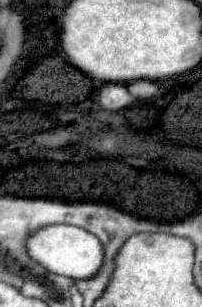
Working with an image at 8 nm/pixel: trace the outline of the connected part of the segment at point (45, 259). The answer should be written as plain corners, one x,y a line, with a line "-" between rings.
49,225
43,229
37,229
33,233
29,233
27,237
27,255
41,263
47,271
57,273
57,275
65,275
69,279
89,279
93,277
103,261
103,247
101,241
75,225

